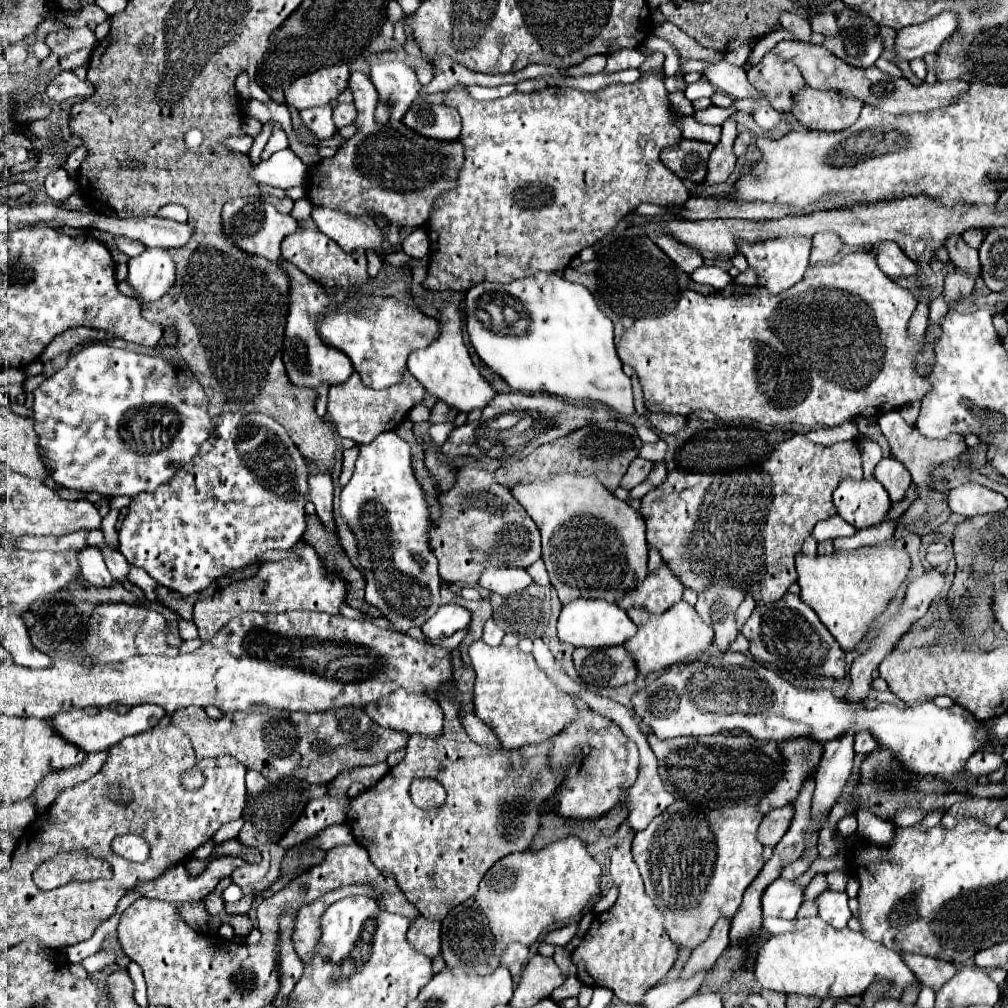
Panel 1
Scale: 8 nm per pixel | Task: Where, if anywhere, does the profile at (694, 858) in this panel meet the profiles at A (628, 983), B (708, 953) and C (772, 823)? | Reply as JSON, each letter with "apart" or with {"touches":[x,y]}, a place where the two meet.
{"A":{"touches":[649,895]},"B":{"touches":[710,931]},"C":{"touches":[757,831]}}

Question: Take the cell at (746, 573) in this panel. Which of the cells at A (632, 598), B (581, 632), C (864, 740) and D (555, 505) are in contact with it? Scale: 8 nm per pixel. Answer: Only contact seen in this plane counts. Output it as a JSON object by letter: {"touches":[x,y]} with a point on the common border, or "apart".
{"A":{"touches":[674,573]},"B":"apart","C":"apart","D":{"touches":[645,526]}}

